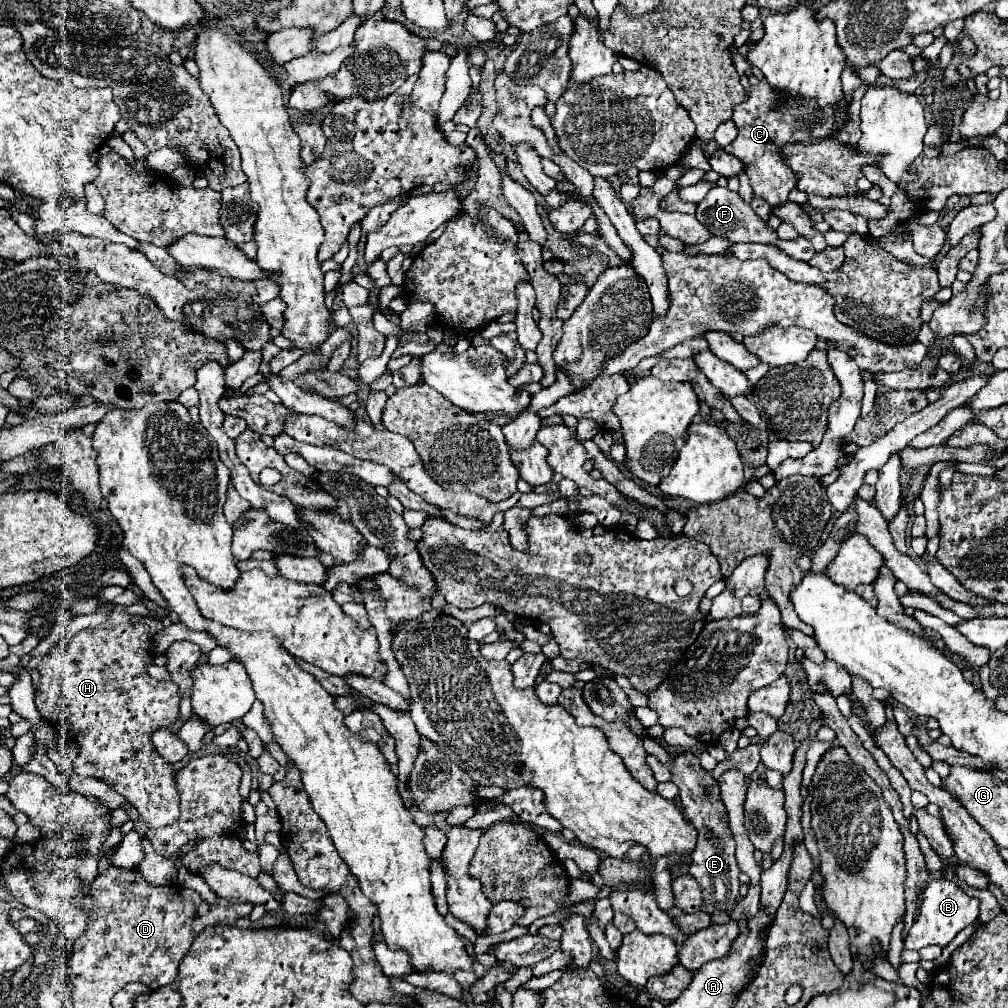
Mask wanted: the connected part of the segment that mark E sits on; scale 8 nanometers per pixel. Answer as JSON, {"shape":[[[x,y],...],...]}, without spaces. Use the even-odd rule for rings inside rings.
{"shape":[[[673,745],[677,753],[671,753],[671,781],[679,787],[679,797],[683,813],[693,827],[697,827],[697,845],[691,853],[689,873],[697,879],[703,889],[701,911],[713,917],[713,923],[727,923],[729,913],[733,911],[733,901],[739,895],[739,865],[735,861],[735,839],[729,829],[727,809],[721,799],[719,781],[701,767],[699,759],[691,755],[685,747]]]}

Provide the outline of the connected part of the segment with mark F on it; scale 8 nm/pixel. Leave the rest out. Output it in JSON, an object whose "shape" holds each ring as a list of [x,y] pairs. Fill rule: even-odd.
{"shape":[[[713,187],[705,199],[697,205],[697,213],[695,217],[713,233],[719,237],[727,237],[733,243],[769,243],[769,245],[779,245],[781,241],[777,239],[775,231],[767,227],[767,223],[763,223],[755,211],[743,203],[743,199],[729,191],[727,187]]]}

